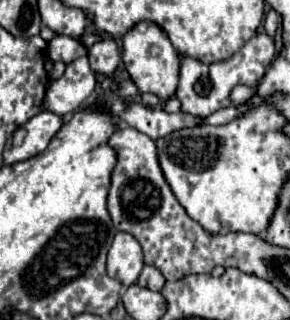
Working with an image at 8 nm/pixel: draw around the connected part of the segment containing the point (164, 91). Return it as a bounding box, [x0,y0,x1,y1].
[122,22,180,100]

